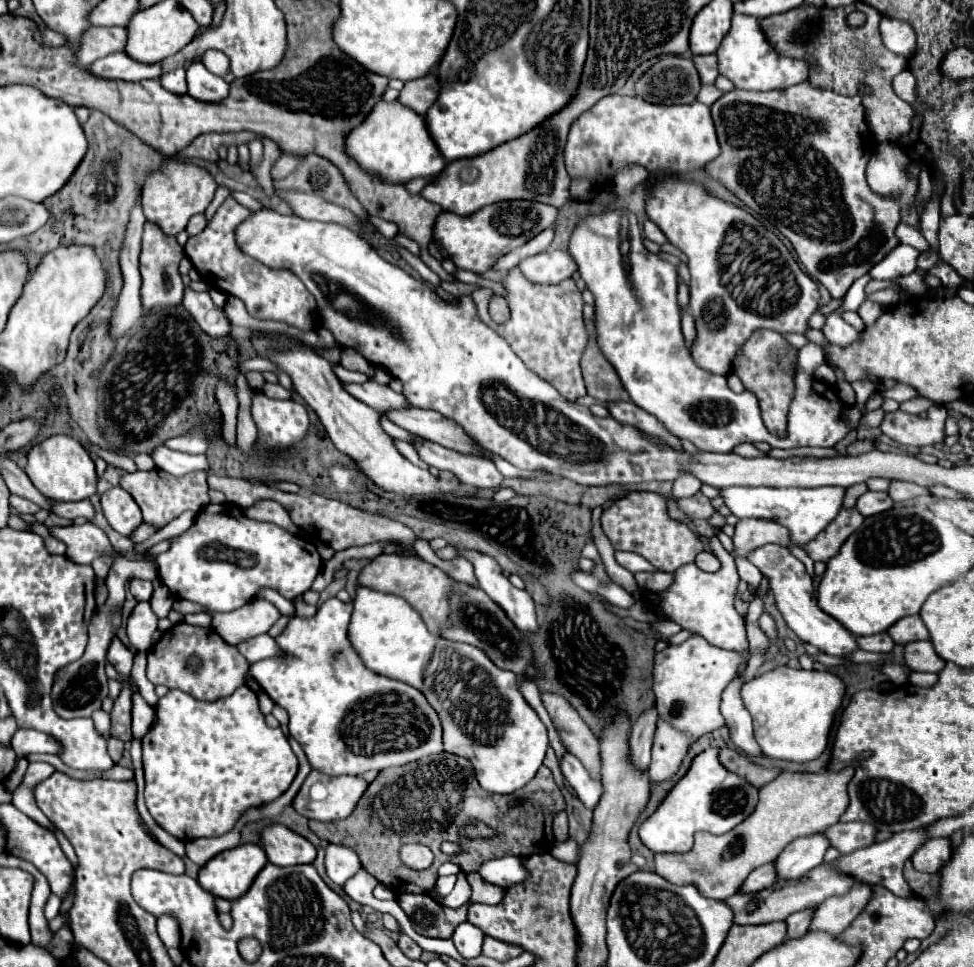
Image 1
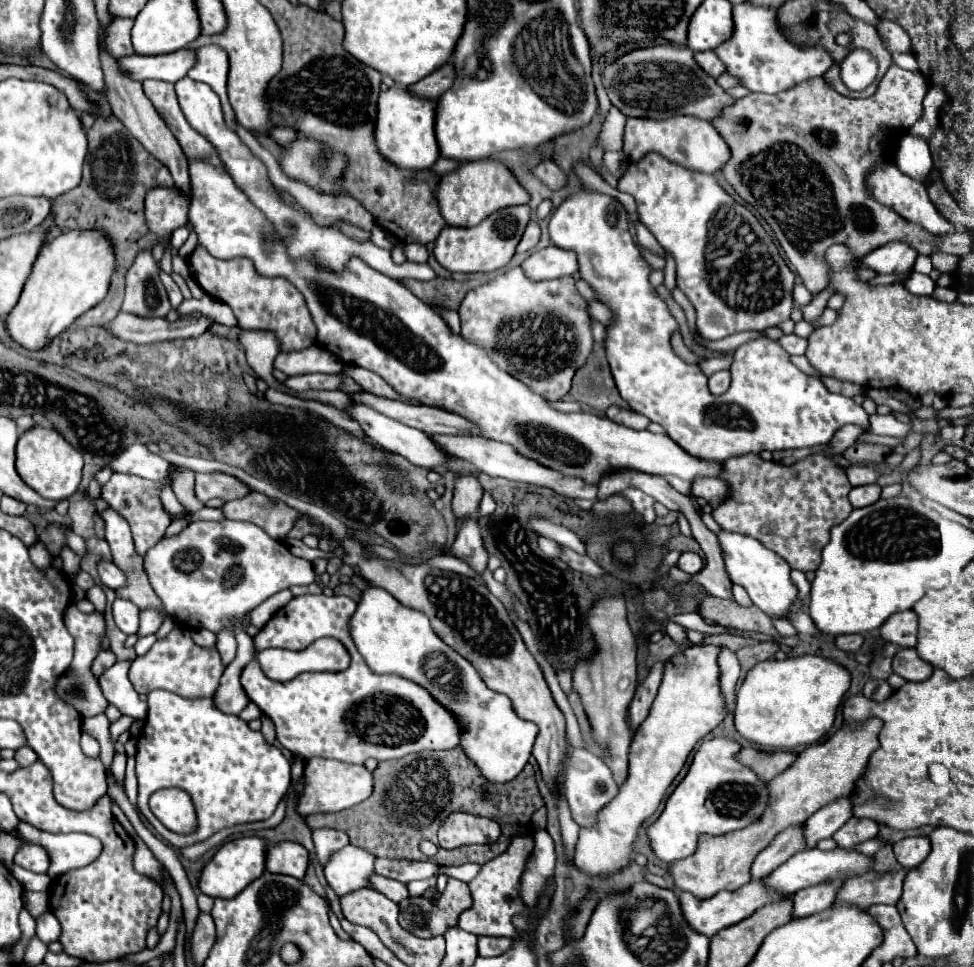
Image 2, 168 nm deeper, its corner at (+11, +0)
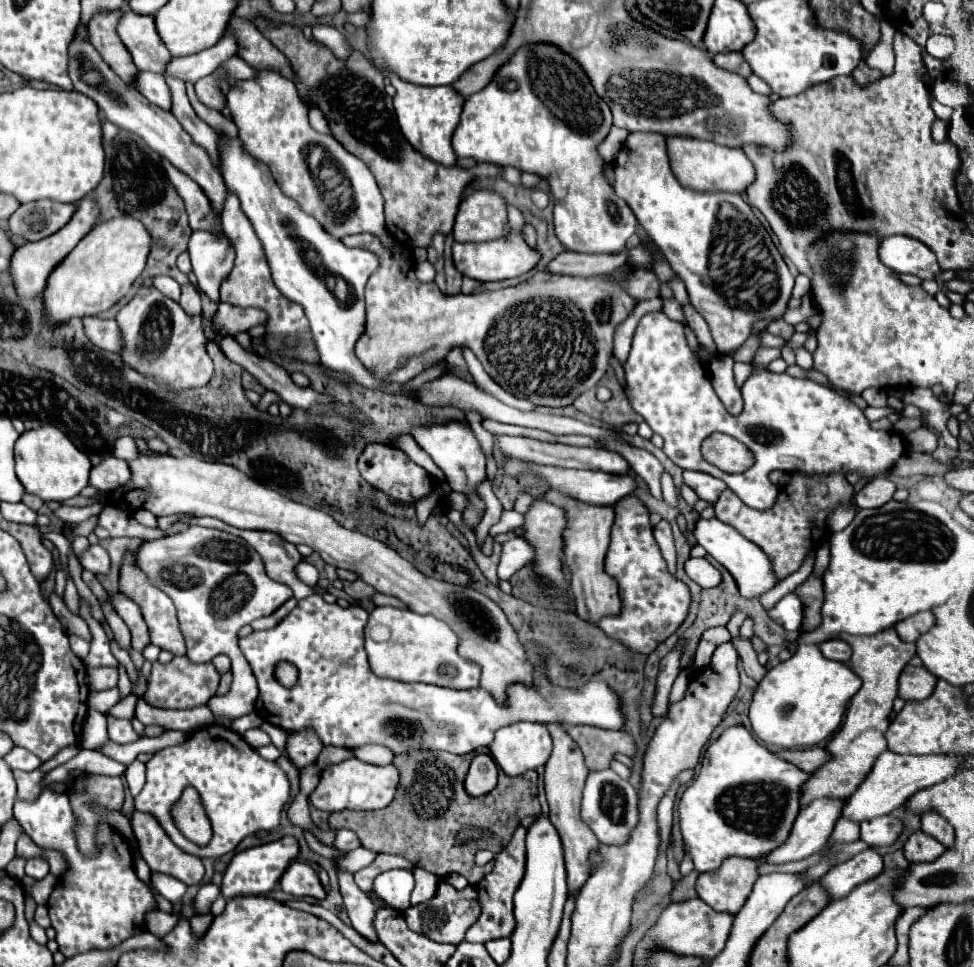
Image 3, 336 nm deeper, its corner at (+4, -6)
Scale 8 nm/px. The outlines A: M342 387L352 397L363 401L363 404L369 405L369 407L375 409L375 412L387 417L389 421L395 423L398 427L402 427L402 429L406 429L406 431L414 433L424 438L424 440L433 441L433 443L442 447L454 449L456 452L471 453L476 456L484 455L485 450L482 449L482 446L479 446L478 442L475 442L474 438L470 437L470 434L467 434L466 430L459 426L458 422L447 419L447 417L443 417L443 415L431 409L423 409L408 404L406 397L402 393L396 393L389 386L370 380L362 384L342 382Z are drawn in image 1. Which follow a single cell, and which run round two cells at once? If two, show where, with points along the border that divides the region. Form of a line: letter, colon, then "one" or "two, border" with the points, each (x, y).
A: two, border (408, 404), (404, 407), (390, 408), (381, 413)

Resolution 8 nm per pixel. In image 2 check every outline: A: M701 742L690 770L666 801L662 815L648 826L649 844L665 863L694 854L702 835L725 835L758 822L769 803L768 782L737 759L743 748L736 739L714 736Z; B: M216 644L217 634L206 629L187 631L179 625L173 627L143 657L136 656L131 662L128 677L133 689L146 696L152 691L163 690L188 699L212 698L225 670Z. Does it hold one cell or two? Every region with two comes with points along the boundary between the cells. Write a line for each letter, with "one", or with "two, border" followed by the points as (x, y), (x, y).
A: one
B: two, border (191, 631), (191, 638), (199, 646), (214, 648)

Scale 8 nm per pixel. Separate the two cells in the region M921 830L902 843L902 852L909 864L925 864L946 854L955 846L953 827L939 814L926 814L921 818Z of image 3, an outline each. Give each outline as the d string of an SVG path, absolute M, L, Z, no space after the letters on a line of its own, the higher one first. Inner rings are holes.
M926 814L921 818L921 830L937 840L946 850L953 849L955 846L955 834L953 827L945 818L940 818L939 814Z
M919 830L902 843L902 852L909 864L925 864L946 854L946 847Z

